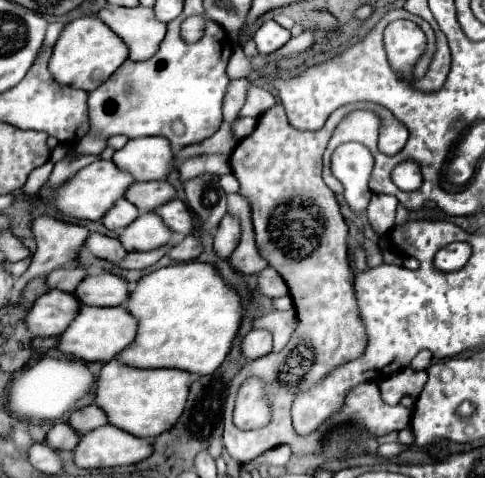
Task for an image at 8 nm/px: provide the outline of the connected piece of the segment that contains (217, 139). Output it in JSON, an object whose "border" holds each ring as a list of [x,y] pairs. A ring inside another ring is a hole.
{"border":[[[224,121],[222,127],[208,139],[204,139],[202,143],[194,143],[194,145],[186,145],[178,155],[176,155],[176,161],[184,161],[188,157],[194,157],[194,155],[206,155],[206,153],[224,153],[224,155],[230,155],[236,147],[236,137],[232,135],[232,125],[234,121]]]}

